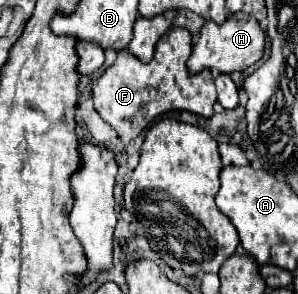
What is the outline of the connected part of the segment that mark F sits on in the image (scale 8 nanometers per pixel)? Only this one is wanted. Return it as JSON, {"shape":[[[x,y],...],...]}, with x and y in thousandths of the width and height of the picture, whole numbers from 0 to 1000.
{"shape":[[[574,99],[527,139],[513,207],[473,214],[440,180],[399,173],[386,214],[366,235],[352,235],[326,276],[312,276],[319,371],[339,391],[339,405],[393,446],[413,486],[440,486],[480,439],[507,425],[520,398],[560,378],[594,371],[674,398],[708,398],[721,344],[735,344],[748,371],[789,371],[802,357],[795,289],[775,276],[768,255],[728,255],[715,289],[708,241],[674,241],[661,255],[634,248],[621,207],[641,187],[641,139],[648,126],[628,99]]]}

